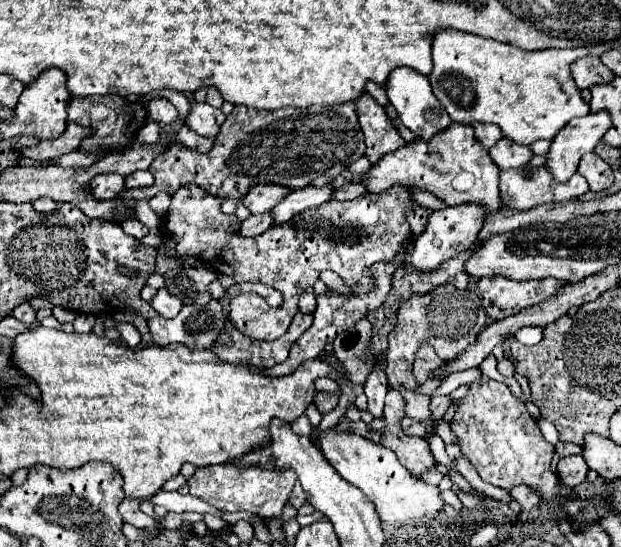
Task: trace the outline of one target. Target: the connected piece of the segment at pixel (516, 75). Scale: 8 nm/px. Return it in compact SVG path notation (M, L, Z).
M442 28L432 34L434 68L428 80L454 122L494 122L502 128L504 138L518 144L532 144L540 138L552 140L572 118L590 112L572 80L570 64L582 56L601 56L594 46L524 52L510 44Z

